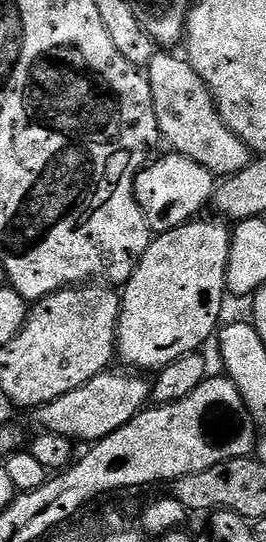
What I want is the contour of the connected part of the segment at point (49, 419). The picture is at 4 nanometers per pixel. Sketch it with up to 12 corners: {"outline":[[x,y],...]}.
{"outline":[[137,371],[95,375],[41,406],[40,428],[96,443],[150,404]]}

